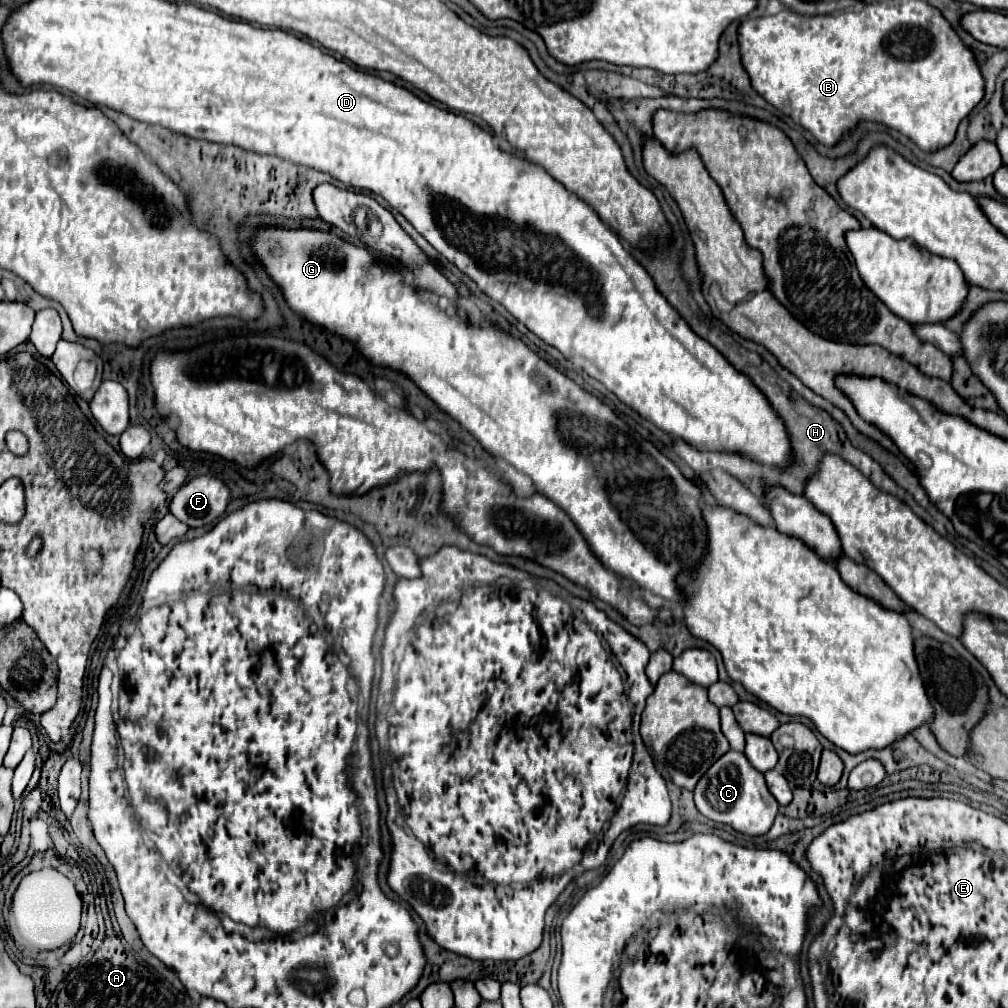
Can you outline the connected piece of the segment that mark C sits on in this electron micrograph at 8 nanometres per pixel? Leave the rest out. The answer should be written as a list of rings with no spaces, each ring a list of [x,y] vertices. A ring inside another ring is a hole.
[[[728,750],[698,780],[694,788],[694,802],[706,818],[718,824],[730,824],[734,830],[748,836],[766,834],[778,814],[778,802],[766,788],[764,774],[758,772],[742,752],[736,750]]]

